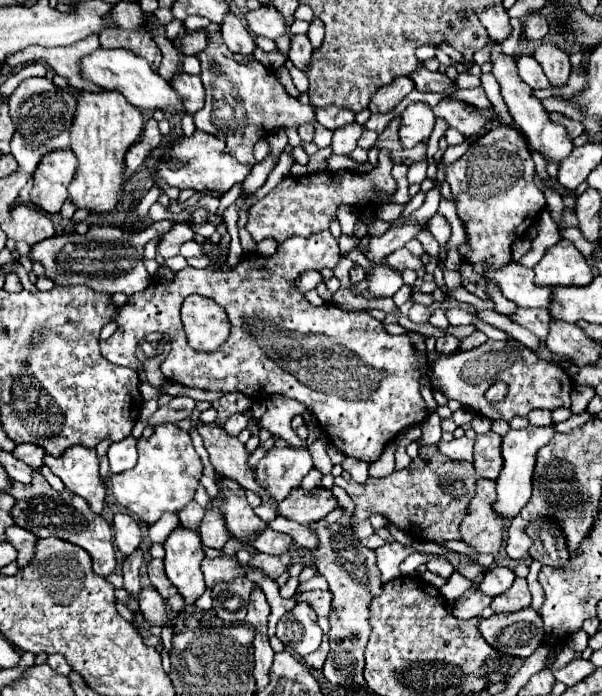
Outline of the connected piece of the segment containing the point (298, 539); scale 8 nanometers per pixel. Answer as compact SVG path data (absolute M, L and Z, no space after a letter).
M276 516L274 520L268 522L268 528L272 530L278 530L278 532L284 532L288 536L294 538L296 544L300 544L302 548L314 548L318 544L316 536L310 532L308 526L302 526L298 522L292 522L292 520L286 520L284 516Z

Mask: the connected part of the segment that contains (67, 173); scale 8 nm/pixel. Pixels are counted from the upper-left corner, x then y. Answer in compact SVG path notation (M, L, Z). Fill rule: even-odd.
M66 150L66 152L50 152L50 156L44 156L42 158L42 164L38 166L38 172L34 172L34 188L30 192L32 204L38 206L40 210L48 212L48 214L60 212L60 206L68 198L68 184L74 180L76 168L78 168L78 160L76 160L76 156L74 156L72 150Z

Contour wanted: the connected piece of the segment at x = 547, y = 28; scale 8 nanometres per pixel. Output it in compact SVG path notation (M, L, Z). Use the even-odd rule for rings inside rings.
M532 14L524 22L524 34L528 40L544 40L550 32L552 32L552 24L538 14Z

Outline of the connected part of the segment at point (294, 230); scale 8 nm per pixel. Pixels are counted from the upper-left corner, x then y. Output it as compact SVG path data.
M382 148L376 168L370 174L358 174L352 170L338 170L338 172L314 172L300 178L284 178L270 194L260 198L256 204L248 210L248 222L246 230L250 232L254 242L262 242L264 238L272 238L278 244L282 244L286 238L292 236L312 236L316 232L328 230L330 224L336 220L340 204L352 206L356 212L368 212L378 210L382 206L382 198L396 192L398 184L390 176L392 170L392 156L390 150Z

